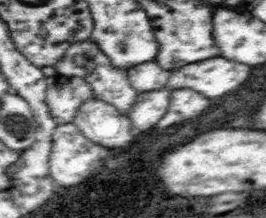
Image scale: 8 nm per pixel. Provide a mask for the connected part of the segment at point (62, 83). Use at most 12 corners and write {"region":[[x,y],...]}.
{"region":[[57,76],[46,102],[58,125],[97,98],[80,77]]}

